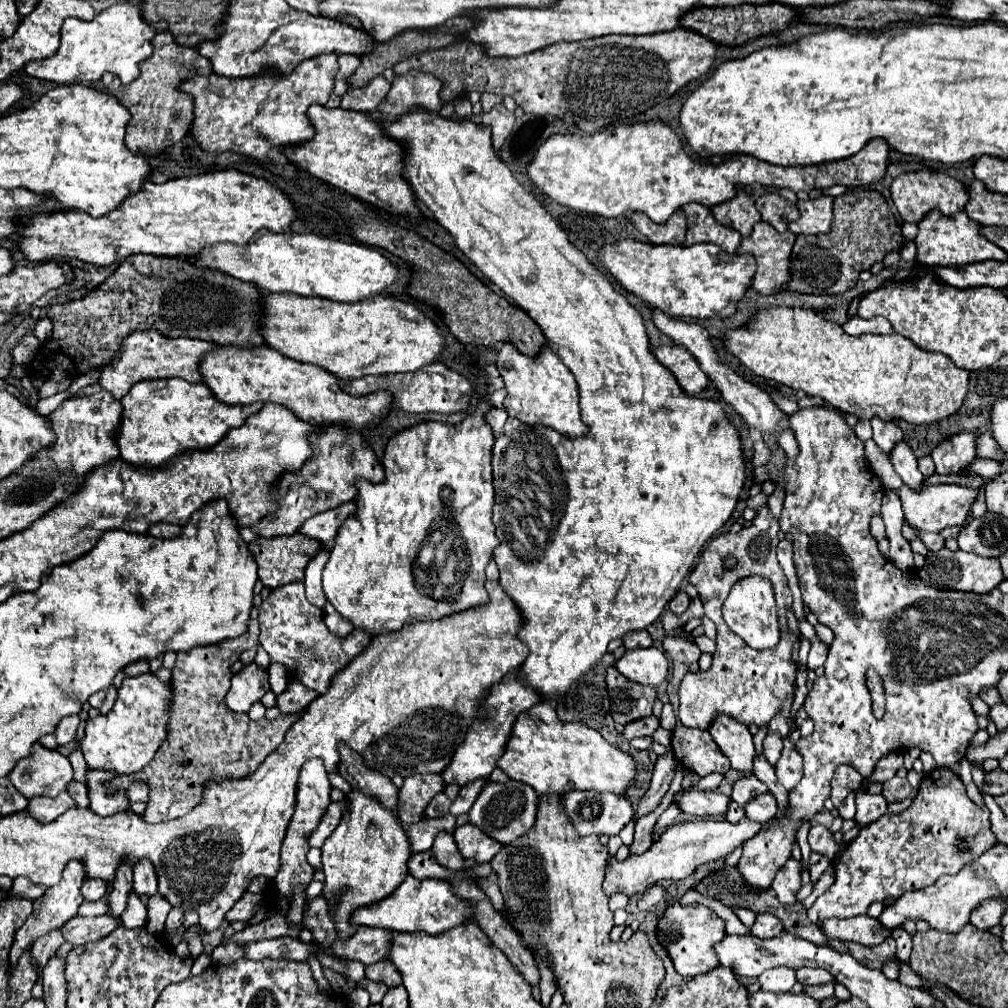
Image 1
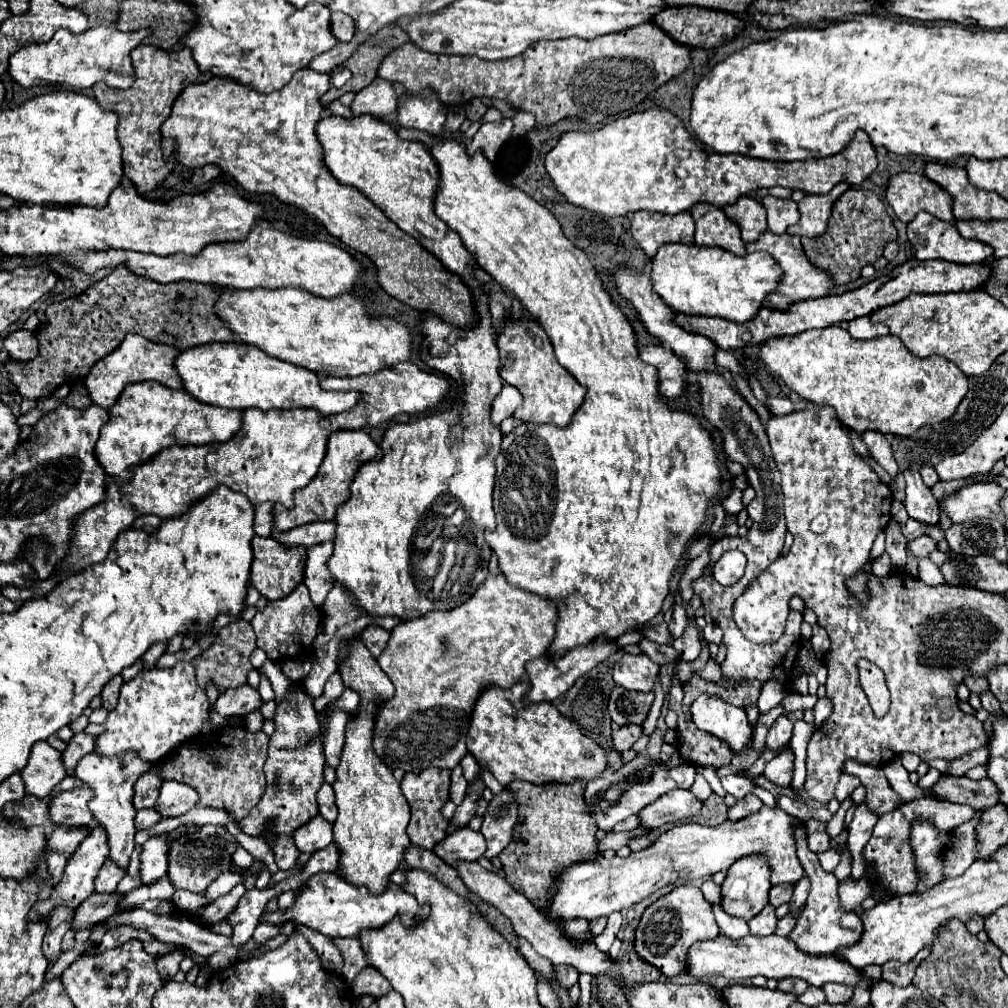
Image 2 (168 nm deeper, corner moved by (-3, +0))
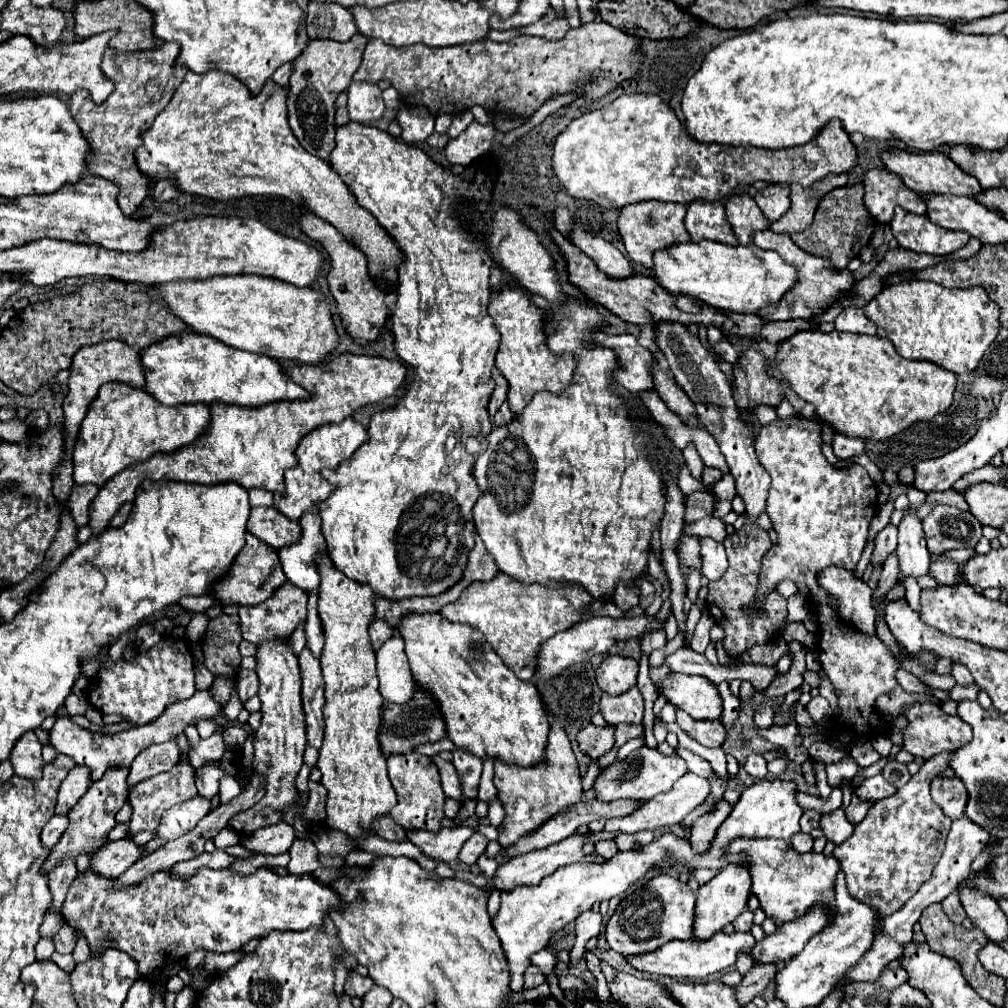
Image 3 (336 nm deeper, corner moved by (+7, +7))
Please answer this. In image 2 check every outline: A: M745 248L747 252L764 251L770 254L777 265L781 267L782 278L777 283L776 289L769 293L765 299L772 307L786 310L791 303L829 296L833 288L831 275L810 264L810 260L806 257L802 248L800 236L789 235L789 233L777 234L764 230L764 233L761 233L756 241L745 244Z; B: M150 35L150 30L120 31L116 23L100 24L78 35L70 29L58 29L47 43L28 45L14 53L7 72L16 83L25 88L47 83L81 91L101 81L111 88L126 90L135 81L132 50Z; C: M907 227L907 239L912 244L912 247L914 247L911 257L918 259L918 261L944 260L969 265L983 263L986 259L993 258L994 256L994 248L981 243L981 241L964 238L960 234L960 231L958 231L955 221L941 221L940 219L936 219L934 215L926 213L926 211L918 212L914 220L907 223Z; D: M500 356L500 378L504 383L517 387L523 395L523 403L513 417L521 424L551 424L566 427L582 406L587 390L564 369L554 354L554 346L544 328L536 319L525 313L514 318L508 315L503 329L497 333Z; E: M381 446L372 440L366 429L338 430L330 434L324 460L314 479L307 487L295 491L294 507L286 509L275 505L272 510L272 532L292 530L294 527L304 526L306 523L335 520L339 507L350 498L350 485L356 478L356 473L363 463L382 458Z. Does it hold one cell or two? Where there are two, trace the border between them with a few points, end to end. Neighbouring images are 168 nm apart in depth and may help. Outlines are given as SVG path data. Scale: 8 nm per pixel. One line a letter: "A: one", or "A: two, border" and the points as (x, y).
A: one
B: one
C: one
D: one
E: one

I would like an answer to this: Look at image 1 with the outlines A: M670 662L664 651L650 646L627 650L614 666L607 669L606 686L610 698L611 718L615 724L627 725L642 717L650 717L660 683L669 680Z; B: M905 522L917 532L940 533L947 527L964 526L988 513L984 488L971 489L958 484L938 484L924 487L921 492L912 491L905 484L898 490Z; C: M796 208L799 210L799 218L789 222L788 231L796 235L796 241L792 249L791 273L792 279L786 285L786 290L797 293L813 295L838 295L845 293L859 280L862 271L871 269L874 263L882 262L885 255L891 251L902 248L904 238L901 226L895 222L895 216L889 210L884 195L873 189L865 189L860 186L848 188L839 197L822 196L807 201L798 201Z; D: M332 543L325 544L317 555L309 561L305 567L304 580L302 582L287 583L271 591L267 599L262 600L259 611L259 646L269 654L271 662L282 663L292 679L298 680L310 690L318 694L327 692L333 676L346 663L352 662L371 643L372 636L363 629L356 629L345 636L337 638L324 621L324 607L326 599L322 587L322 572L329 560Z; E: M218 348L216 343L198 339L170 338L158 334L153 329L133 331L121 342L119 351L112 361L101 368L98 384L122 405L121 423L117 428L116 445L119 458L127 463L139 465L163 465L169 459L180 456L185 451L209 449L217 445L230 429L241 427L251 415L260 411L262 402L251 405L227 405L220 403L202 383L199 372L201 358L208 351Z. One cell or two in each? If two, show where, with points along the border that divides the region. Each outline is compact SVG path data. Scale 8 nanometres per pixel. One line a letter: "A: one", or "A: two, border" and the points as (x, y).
A: two, border (614, 665), (617, 670), (630, 680), (651, 685), (654, 688)
B: two, border (980, 489), (965, 519), (966, 523)
C: two, border (833, 198), (829, 230), (814, 235), (801, 233), (796, 235)
D: two, border (303, 582), (305, 597), (312, 604), (321, 608)
E: two, border (201, 382), (189, 382), (177, 377), (143, 379), (139, 380), (120, 400)

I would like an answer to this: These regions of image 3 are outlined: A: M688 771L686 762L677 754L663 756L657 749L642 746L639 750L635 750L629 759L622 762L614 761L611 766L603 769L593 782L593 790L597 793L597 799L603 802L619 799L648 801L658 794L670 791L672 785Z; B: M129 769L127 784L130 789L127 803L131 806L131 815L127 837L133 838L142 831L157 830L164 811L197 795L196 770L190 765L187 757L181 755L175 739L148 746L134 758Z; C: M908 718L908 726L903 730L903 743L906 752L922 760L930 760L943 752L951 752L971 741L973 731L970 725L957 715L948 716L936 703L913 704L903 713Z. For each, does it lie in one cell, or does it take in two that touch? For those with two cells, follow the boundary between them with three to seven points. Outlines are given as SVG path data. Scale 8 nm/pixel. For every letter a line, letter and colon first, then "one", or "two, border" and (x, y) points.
A: one
B: two, border (181, 755), (171, 768), (142, 779), (130, 787)
C: one

